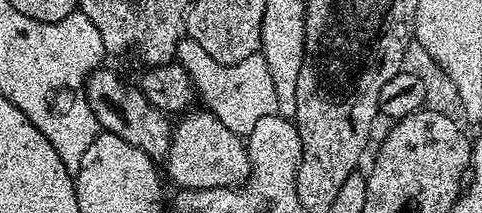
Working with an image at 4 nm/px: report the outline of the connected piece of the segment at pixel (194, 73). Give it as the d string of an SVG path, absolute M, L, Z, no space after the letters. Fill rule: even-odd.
M260 43L250 57L239 62L221 62L210 57L204 49L195 45L189 46L183 52L182 64L195 94L205 95L214 111L231 128L247 129L258 117L264 113L280 114L281 99L277 92L275 76L271 72L271 64L265 52L265 46Z

